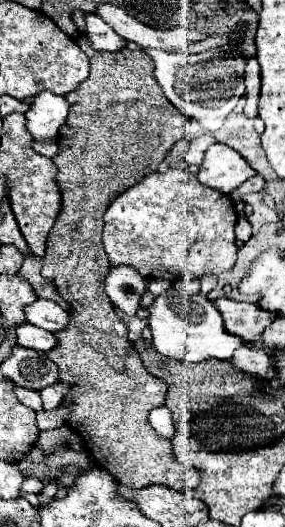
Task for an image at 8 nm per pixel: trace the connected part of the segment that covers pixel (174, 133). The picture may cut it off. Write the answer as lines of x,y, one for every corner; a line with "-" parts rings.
83,35
77,39
77,45
91,61
91,75
75,91
65,95
71,109
59,131
59,153
53,157
53,163
59,169
57,181
63,195
63,207
49,233
45,265
41,269
43,277
53,279
61,297
71,303
71,321
65,331
55,333
59,345
51,349
47,357
59,365
59,381
71,385
63,399
63,405
71,409
69,425
79,431
87,451
95,457
95,463
101,469
109,471
121,485
129,485
133,489
155,483
171,489
193,489
201,479
199,471
179,463
173,453
173,441
163,439
149,425
149,411
165,403
167,383
147,373
139,353
127,339
127,325
113,311
113,305
105,295
103,281
109,269
109,259
101,243
103,213
123,191
157,171
171,147
185,137
185,117
169,103
169,99
165,99
161,85
153,79
153,59
141,49
131,51
123,47
115,53
97,51

